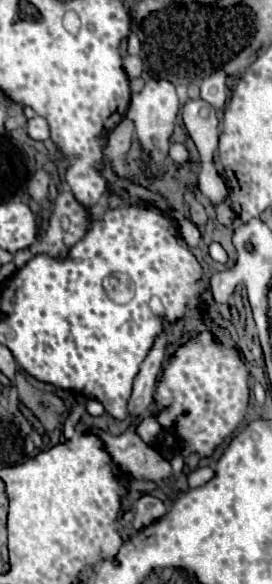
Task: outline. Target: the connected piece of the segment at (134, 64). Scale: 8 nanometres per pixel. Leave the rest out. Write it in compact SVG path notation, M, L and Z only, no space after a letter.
M128 55L122 65L124 65L124 69L126 69L126 73L128 73L130 79L140 77L140 73L142 73L142 69L144 69L144 63L142 63L142 59L140 59L138 55Z

